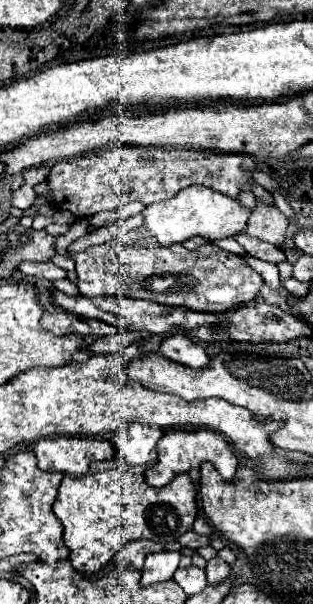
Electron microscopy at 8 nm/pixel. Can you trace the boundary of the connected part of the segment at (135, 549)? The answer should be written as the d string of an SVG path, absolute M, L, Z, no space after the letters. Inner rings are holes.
M130 541L118 555L116 555L116 563L124 565L124 567L134 567L134 569L142 569L144 565L144 557L148 553L154 551L162 551L164 545L154 543L154 541ZM140 555L140 557L138 557Z

